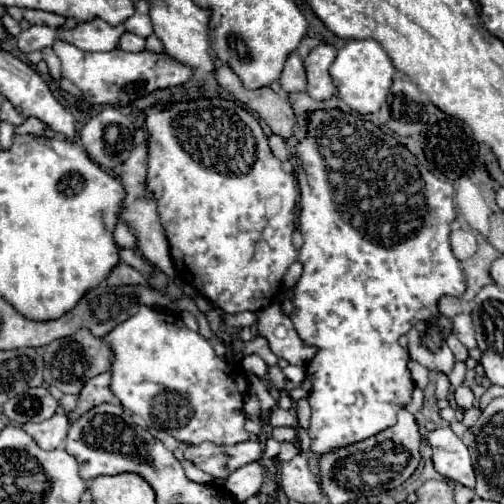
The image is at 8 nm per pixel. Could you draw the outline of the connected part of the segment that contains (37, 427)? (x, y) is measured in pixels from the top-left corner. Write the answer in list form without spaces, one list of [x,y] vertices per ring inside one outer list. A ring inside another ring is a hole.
[[[51,416],[45,422],[27,422],[21,424],[21,428],[35,438],[37,446],[41,446],[43,450],[53,450],[53,448],[61,448],[67,436],[67,428],[69,428],[69,420],[67,416]]]

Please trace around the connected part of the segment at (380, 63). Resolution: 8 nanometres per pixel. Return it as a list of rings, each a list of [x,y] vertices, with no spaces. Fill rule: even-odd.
[[[351,40],[351,42],[347,42],[339,50],[339,54],[329,70],[343,102],[359,114],[373,114],[379,110],[379,106],[385,102],[385,98],[389,94],[389,86],[391,86],[395,72],[397,70],[393,68],[387,52],[375,40]]]

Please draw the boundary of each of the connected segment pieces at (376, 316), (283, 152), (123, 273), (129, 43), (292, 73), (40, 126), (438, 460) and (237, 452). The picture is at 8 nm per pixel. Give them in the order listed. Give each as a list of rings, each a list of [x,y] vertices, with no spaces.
[[[341,108],[331,110],[313,110],[307,116],[307,136],[299,140],[297,144],[297,156],[303,164],[303,170],[307,174],[309,188],[301,190],[301,212],[299,212],[299,230],[303,236],[303,246],[299,250],[299,262],[303,264],[303,276],[293,288],[293,312],[291,320],[301,336],[301,340],[307,346],[315,346],[319,352],[307,362],[307,378],[311,380],[311,392],[309,392],[309,404],[311,404],[311,450],[315,458],[319,454],[325,454],[327,450],[347,446],[359,440],[365,440],[389,426],[395,424],[395,416],[401,410],[403,404],[411,400],[413,380],[407,370],[409,354],[399,346],[399,336],[407,334],[415,324],[427,322],[437,318],[437,300],[441,296],[463,296],[465,294],[465,278],[461,270],[461,262],[453,256],[449,246],[449,232],[451,232],[451,220],[455,220],[455,204],[453,204],[453,186],[433,176],[429,170],[425,170],[417,158],[399,142],[387,128],[375,126],[371,120],[343,112]]]
[[[271,134],[271,136],[269,136],[269,146],[271,146],[273,154],[275,154],[279,160],[287,160],[287,158],[289,158],[287,144],[285,144],[285,140],[283,140],[281,136],[277,136],[277,134]]]
[[[117,264],[117,266],[109,272],[105,284],[109,284],[109,286],[121,286],[121,284],[145,284],[145,286],[147,286],[147,278],[145,278],[139,270],[131,268],[131,266],[127,266],[127,264]]]
[[[123,32],[119,38],[119,48],[127,50],[127,52],[139,52],[145,50],[145,38],[131,34],[131,32]]]
[[[291,52],[287,56],[279,82],[281,82],[281,88],[285,92],[301,92],[301,90],[305,90],[305,86],[307,86],[305,70],[303,70],[303,62],[301,62],[297,52]]]
[[[33,116],[25,118],[23,124],[15,126],[15,132],[17,132],[17,134],[35,134],[35,136],[45,136],[45,138],[53,138],[53,136],[55,136],[55,132],[53,132],[47,124],[43,124],[39,118],[33,118]]]
[[[437,426],[435,430],[431,430],[427,436],[427,444],[433,450],[433,466],[441,476],[469,488],[475,486],[469,450],[449,426]]]
[[[247,440],[233,446],[219,446],[213,442],[189,444],[185,448],[185,458],[191,460],[199,470],[213,476],[213,480],[225,480],[231,472],[247,466],[261,458],[261,444]]]

